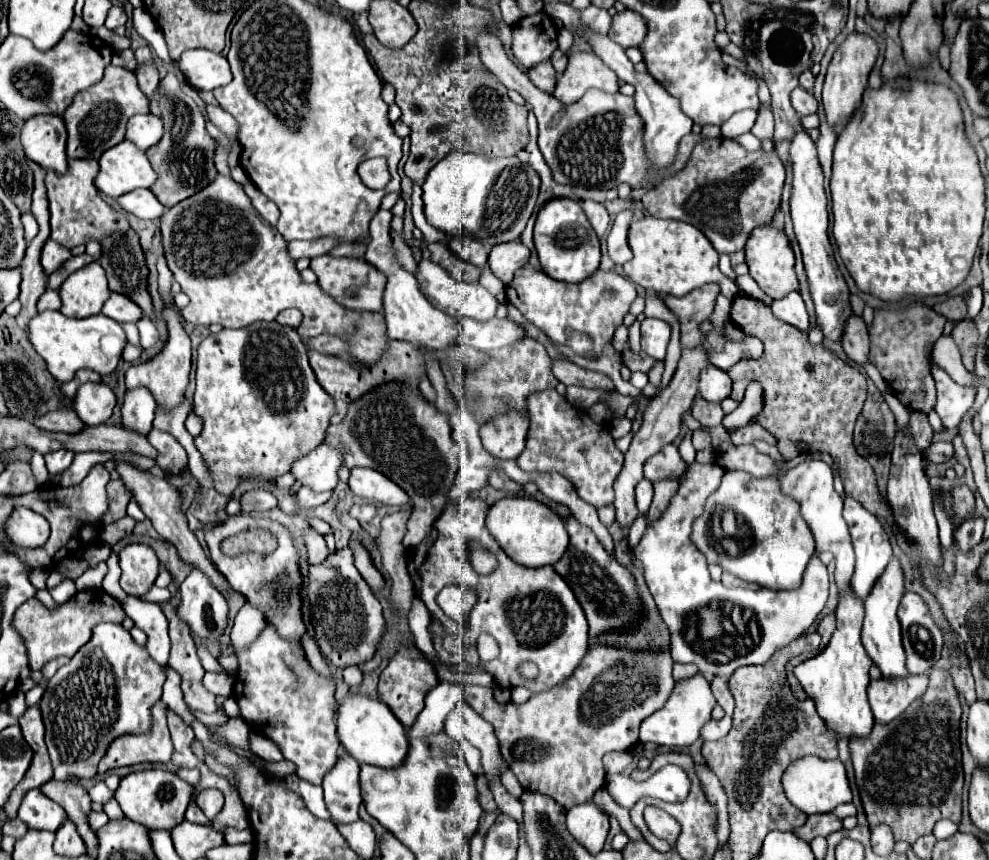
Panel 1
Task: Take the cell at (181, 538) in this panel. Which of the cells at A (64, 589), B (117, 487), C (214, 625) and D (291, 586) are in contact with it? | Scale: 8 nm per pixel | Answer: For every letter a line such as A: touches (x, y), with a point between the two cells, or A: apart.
A: apart
B: touches (127, 488)
C: touches (207, 577)
D: touches (219, 571)

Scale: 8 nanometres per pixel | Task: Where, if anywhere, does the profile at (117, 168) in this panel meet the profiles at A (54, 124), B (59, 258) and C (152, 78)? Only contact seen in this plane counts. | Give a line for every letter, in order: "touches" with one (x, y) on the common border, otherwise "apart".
A: apart
B: apart
C: apart

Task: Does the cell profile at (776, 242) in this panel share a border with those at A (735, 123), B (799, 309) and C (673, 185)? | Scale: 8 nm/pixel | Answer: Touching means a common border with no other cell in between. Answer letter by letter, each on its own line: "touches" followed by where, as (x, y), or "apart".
A: apart
B: touches (785, 295)
C: touches (752, 231)

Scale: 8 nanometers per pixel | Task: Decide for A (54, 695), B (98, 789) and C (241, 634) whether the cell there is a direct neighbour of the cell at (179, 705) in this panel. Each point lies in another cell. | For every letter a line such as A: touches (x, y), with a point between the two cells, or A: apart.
A: touches (163, 682)
B: apart
C: apart

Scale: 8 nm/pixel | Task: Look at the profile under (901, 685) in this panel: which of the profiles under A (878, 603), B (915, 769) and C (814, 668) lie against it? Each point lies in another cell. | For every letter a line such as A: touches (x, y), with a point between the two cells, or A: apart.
A: touches (895, 676)
B: touches (908, 705)
C: touches (869, 702)

